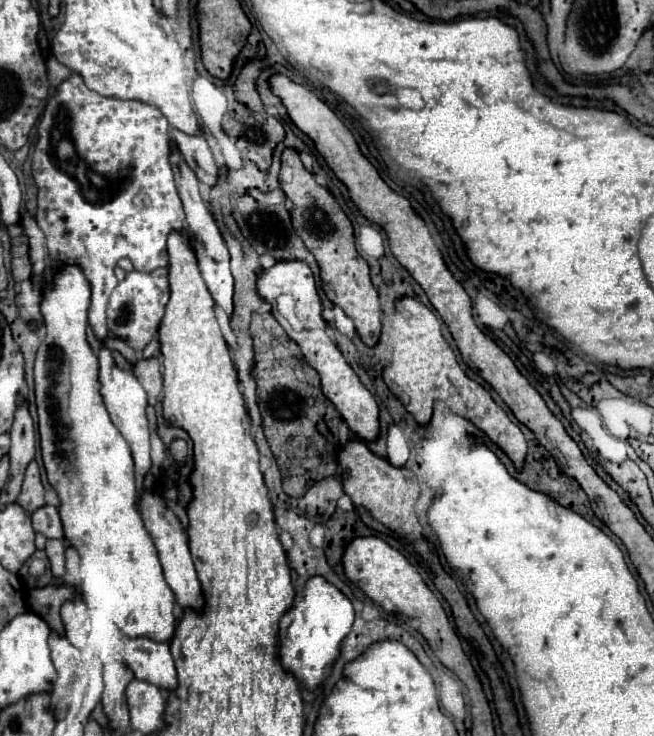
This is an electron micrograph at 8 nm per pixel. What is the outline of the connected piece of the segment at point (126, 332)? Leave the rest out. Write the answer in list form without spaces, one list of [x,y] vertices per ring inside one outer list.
[[[159,267],[151,273],[141,273],[141,271],[129,271],[123,281],[117,283],[113,289],[109,303],[107,303],[107,321],[109,321],[109,331],[127,341],[129,347],[135,351],[143,351],[147,343],[157,335],[159,323],[165,313],[165,305],[169,301],[169,281],[167,281],[167,269]]]

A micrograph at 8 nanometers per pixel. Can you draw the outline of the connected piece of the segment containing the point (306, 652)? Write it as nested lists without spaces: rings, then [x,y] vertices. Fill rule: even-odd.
[[[311,577],[305,589],[295,595],[293,607],[281,617],[281,647],[279,657],[287,673],[291,673],[307,689],[317,689],[333,671],[335,661],[341,655],[341,643],[349,635],[353,625],[351,601],[323,577]]]

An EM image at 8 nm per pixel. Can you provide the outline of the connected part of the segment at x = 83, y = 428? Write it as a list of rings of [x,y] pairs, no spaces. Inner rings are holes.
[[[61,265],[51,271],[51,279],[41,287],[41,315],[47,327],[45,341],[37,351],[35,363],[35,397],[39,409],[39,433],[41,433],[41,453],[47,471],[49,483],[57,489],[61,497],[59,515],[63,521],[65,537],[69,539],[71,547],[83,551],[91,545],[103,545],[107,549],[119,545],[123,553],[123,567],[125,577],[137,573],[137,579],[129,579],[129,589],[135,587],[135,595],[125,595],[125,601],[115,609],[115,623],[127,637],[149,637],[153,641],[169,641],[175,633],[175,615],[173,603],[175,595],[163,579],[161,563],[157,557],[157,549],[153,539],[149,537],[141,513],[137,511],[137,493],[135,493],[135,473],[133,473],[133,457],[127,441],[121,437],[117,427],[111,423],[109,413],[105,409],[103,397],[99,393],[99,361],[93,353],[91,345],[87,343],[87,309],[91,303],[91,285],[83,275],[79,265]],[[57,431],[65,433],[71,443],[59,439],[57,451]]]

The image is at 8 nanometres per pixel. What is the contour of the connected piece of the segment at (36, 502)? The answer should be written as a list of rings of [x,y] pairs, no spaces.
[[[35,461],[29,463],[27,467],[27,473],[25,473],[25,481],[23,481],[23,487],[21,487],[21,493],[19,493],[19,499],[17,503],[25,509],[25,513],[33,513],[33,509],[39,509],[41,505],[45,505],[45,489],[41,485],[41,475],[39,475],[39,467]]]

